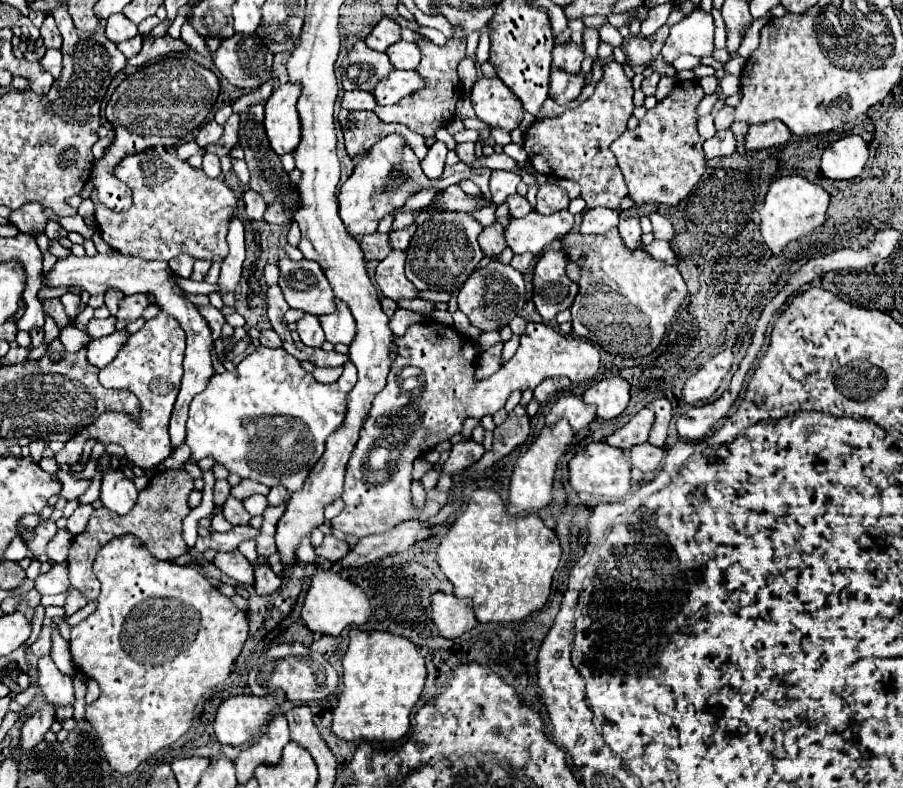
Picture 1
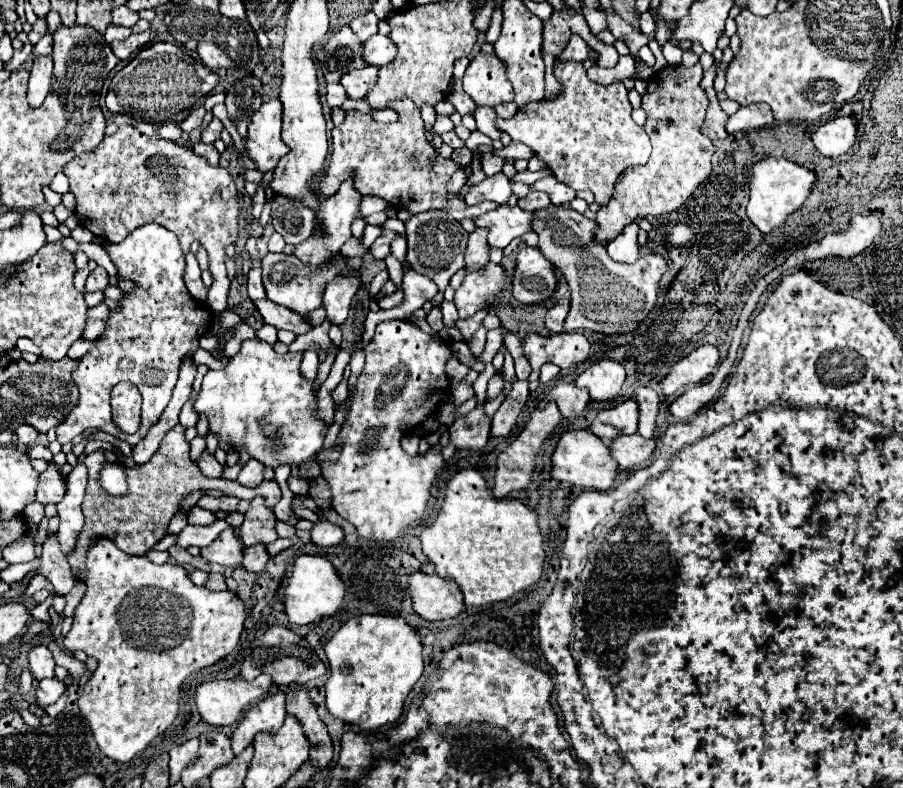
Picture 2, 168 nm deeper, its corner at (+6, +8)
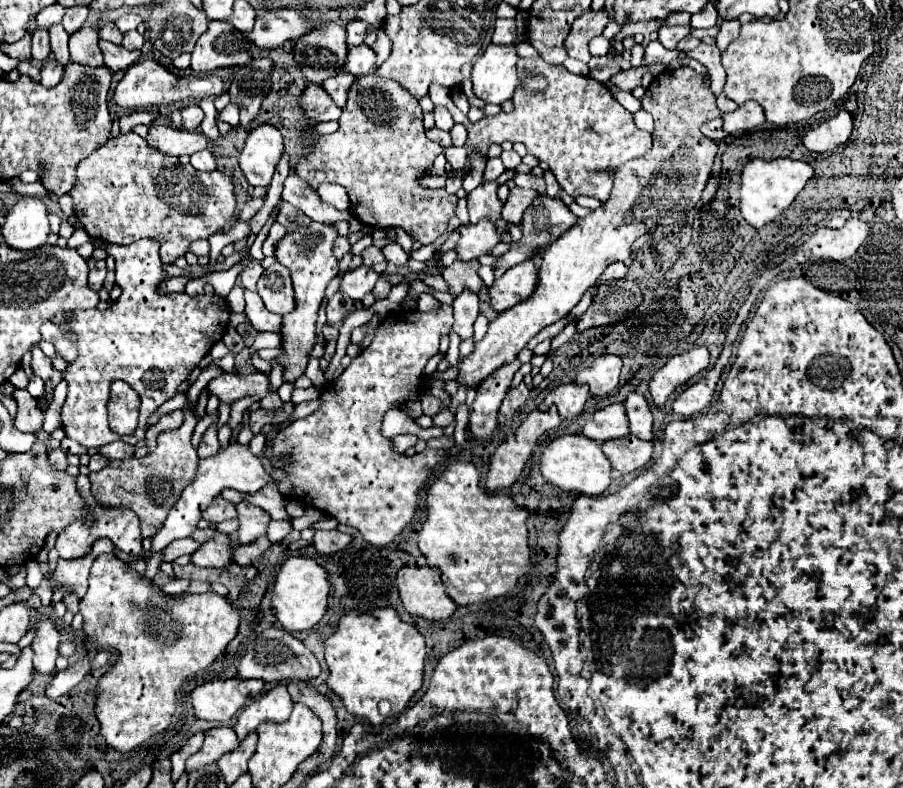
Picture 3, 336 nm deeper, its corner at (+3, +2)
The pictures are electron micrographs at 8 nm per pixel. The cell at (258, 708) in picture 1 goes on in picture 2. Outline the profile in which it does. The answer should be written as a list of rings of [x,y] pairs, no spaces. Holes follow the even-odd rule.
[[[261,674],[259,678],[247,682],[241,678],[233,678],[233,680],[211,680],[211,682],[203,682],[199,684],[195,698],[197,698],[197,708],[201,712],[203,722],[211,724],[211,726],[233,726],[241,720],[241,714],[251,706],[251,702],[257,702],[261,698],[267,696],[269,688],[273,686],[271,676]]]

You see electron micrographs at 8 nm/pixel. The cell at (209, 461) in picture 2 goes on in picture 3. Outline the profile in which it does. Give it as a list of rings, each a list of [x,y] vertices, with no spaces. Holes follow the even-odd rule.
[[[212,424],[212,426],[204,432],[204,438],[202,438],[200,446],[198,446],[198,456],[200,456],[200,458],[210,458],[210,456],[214,456],[218,450],[220,450],[220,446],[218,446],[218,438],[216,438],[216,424]]]

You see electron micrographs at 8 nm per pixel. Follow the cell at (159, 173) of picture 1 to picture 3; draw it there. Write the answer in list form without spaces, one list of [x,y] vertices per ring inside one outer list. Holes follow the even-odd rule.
[[[134,132],[110,138],[104,146],[96,148],[88,158],[84,158],[78,164],[78,182],[70,190],[70,196],[74,198],[76,218],[82,222],[90,238],[124,246],[140,238],[152,238],[160,242],[160,256],[164,256],[164,264],[174,264],[176,258],[184,256],[190,242],[208,238],[226,228],[234,220],[236,208],[234,186],[226,174],[218,170],[192,170],[190,164],[182,166],[178,158],[168,158],[158,150],[152,150],[146,140]]]

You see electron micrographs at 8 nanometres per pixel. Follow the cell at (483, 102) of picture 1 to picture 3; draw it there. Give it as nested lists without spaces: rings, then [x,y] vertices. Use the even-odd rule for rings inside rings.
[[[490,44],[472,70],[474,94],[486,104],[502,104],[512,98],[518,84],[516,48],[512,44]]]

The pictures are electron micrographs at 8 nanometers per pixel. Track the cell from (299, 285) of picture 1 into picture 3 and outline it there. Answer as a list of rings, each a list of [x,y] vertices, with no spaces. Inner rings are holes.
[[[282,264],[268,266],[258,280],[258,294],[266,306],[266,310],[274,314],[288,314],[294,308],[294,290],[288,270]]]

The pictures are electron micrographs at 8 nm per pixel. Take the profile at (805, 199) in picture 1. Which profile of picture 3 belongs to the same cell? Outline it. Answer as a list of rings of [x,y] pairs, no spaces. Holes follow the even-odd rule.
[[[760,158],[750,160],[740,176],[740,214],[754,228],[766,226],[794,202],[794,198],[800,194],[800,190],[812,176],[814,168],[802,160],[792,158],[774,158],[770,162],[764,162]]]

